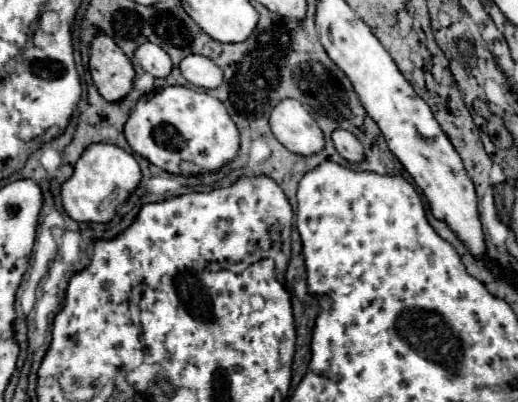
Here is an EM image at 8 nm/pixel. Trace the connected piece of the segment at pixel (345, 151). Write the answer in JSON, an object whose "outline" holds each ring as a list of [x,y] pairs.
{"outline":[[[338,129],[334,131],[332,135],[332,141],[336,145],[336,151],[350,163],[360,163],[364,159],[364,147],[362,143],[348,131],[344,129]]]}

